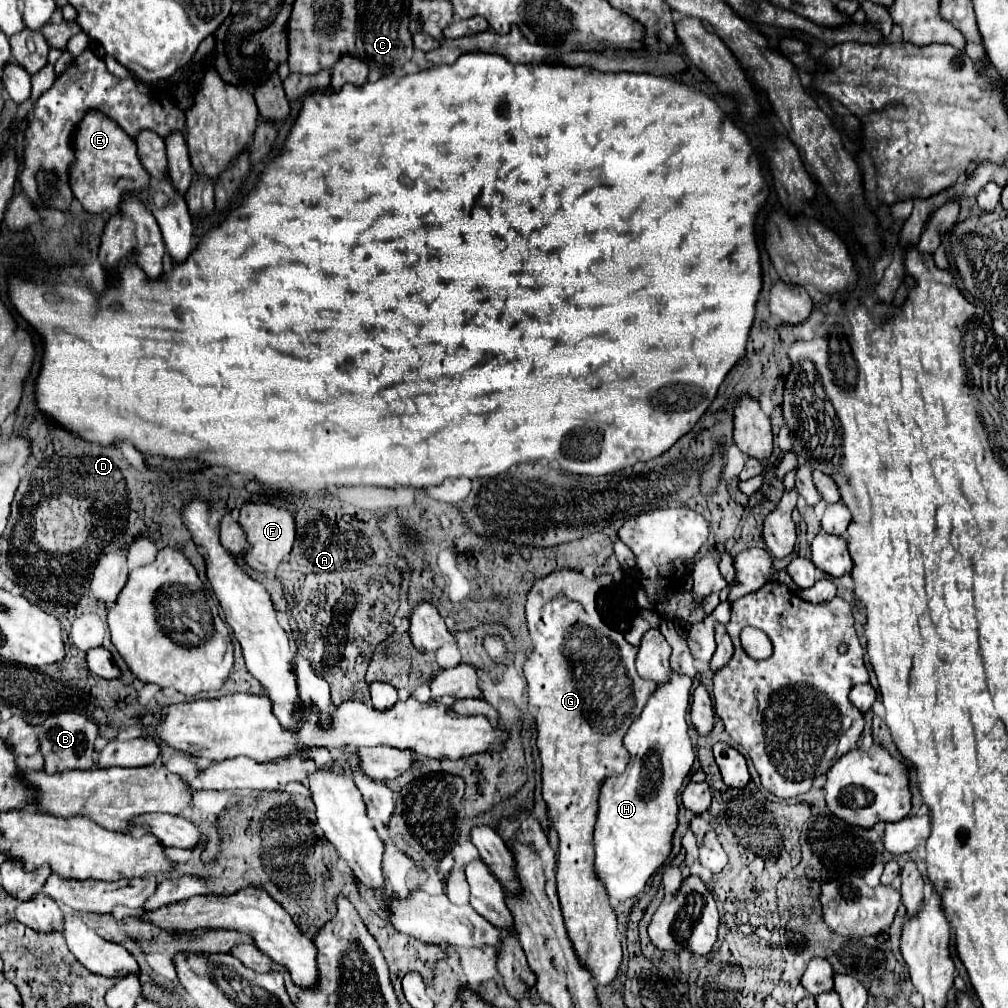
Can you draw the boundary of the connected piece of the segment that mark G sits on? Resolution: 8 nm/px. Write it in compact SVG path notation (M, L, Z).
M559 570L539 580L527 596L527 628L533 642L531 654L527 654L523 664L523 674L527 680L529 706L539 712L535 716L537 728L537 748L541 758L541 780L543 780L543 800L547 802L549 826L559 836L559 858L557 858L557 892L561 900L561 910L569 938L581 964L595 974L599 984L609 984L621 966L621 940L617 936L617 918L609 906L609 898L601 880L595 872L595 850L593 850L593 828L597 816L597 798L603 782L615 774L621 774L629 762L629 752L623 748L625 730L633 724L633 718L641 714L649 694L657 690L655 682L641 680L635 670L637 648L631 646L623 636L599 636L599 642L611 642L613 650L565 650L565 636L577 636L581 626L591 628L591 612L587 612L589 602L595 600L601 586L609 586L613 578L593 576L585 578L575 570Z

